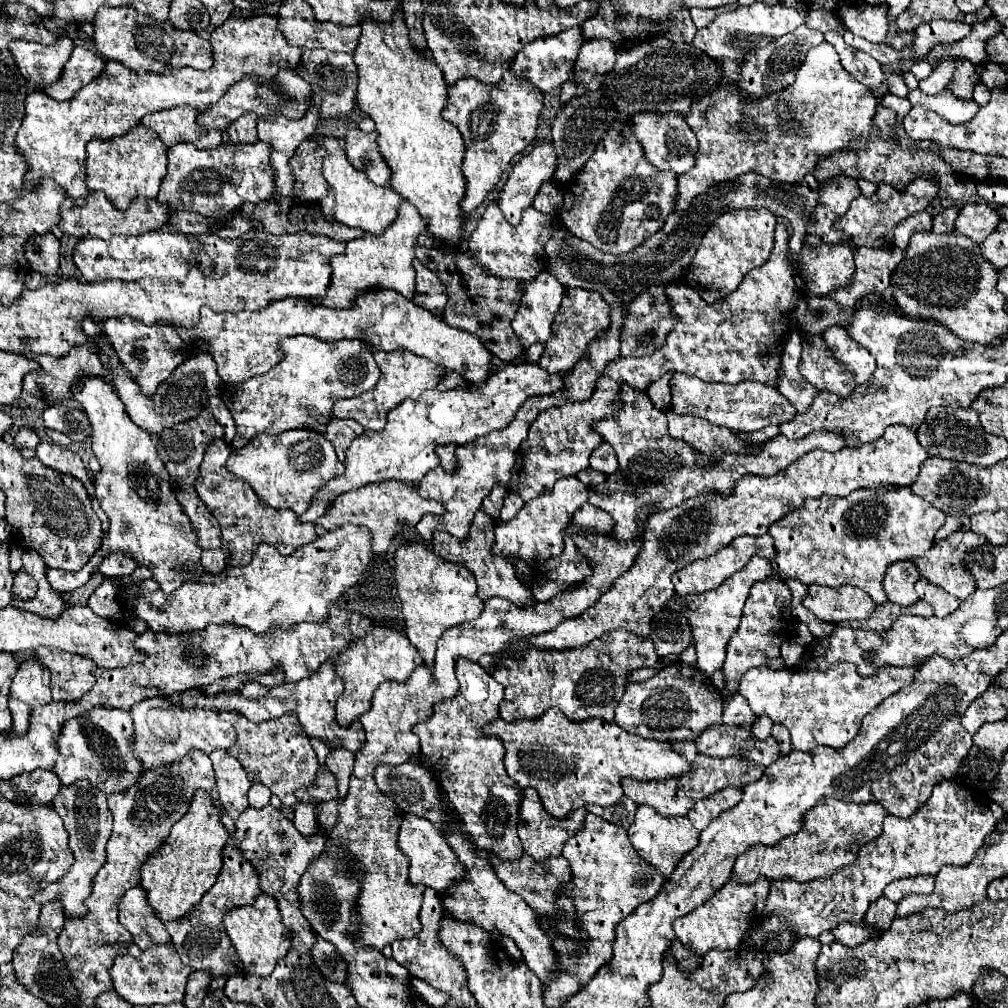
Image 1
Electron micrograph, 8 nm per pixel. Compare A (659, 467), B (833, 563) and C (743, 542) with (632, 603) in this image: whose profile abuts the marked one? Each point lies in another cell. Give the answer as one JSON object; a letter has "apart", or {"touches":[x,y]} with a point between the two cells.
{"A":{"touches":[752,473]},"B":{"touches":[835,496]},"C":{"touches":[711,555]}}

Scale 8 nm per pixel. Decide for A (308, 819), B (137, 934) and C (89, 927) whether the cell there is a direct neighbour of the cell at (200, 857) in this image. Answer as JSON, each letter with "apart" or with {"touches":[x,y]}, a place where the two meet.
{"A":"apart","B":{"touches":[148,904]},"C":{"touches":[168,832]}}

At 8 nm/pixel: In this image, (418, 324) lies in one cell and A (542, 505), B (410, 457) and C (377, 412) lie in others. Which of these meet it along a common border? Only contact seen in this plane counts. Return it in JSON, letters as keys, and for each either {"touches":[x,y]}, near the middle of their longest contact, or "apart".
{"A":"apart","B":{"touches":[478,382]},"C":{"touches":[413,353]}}

